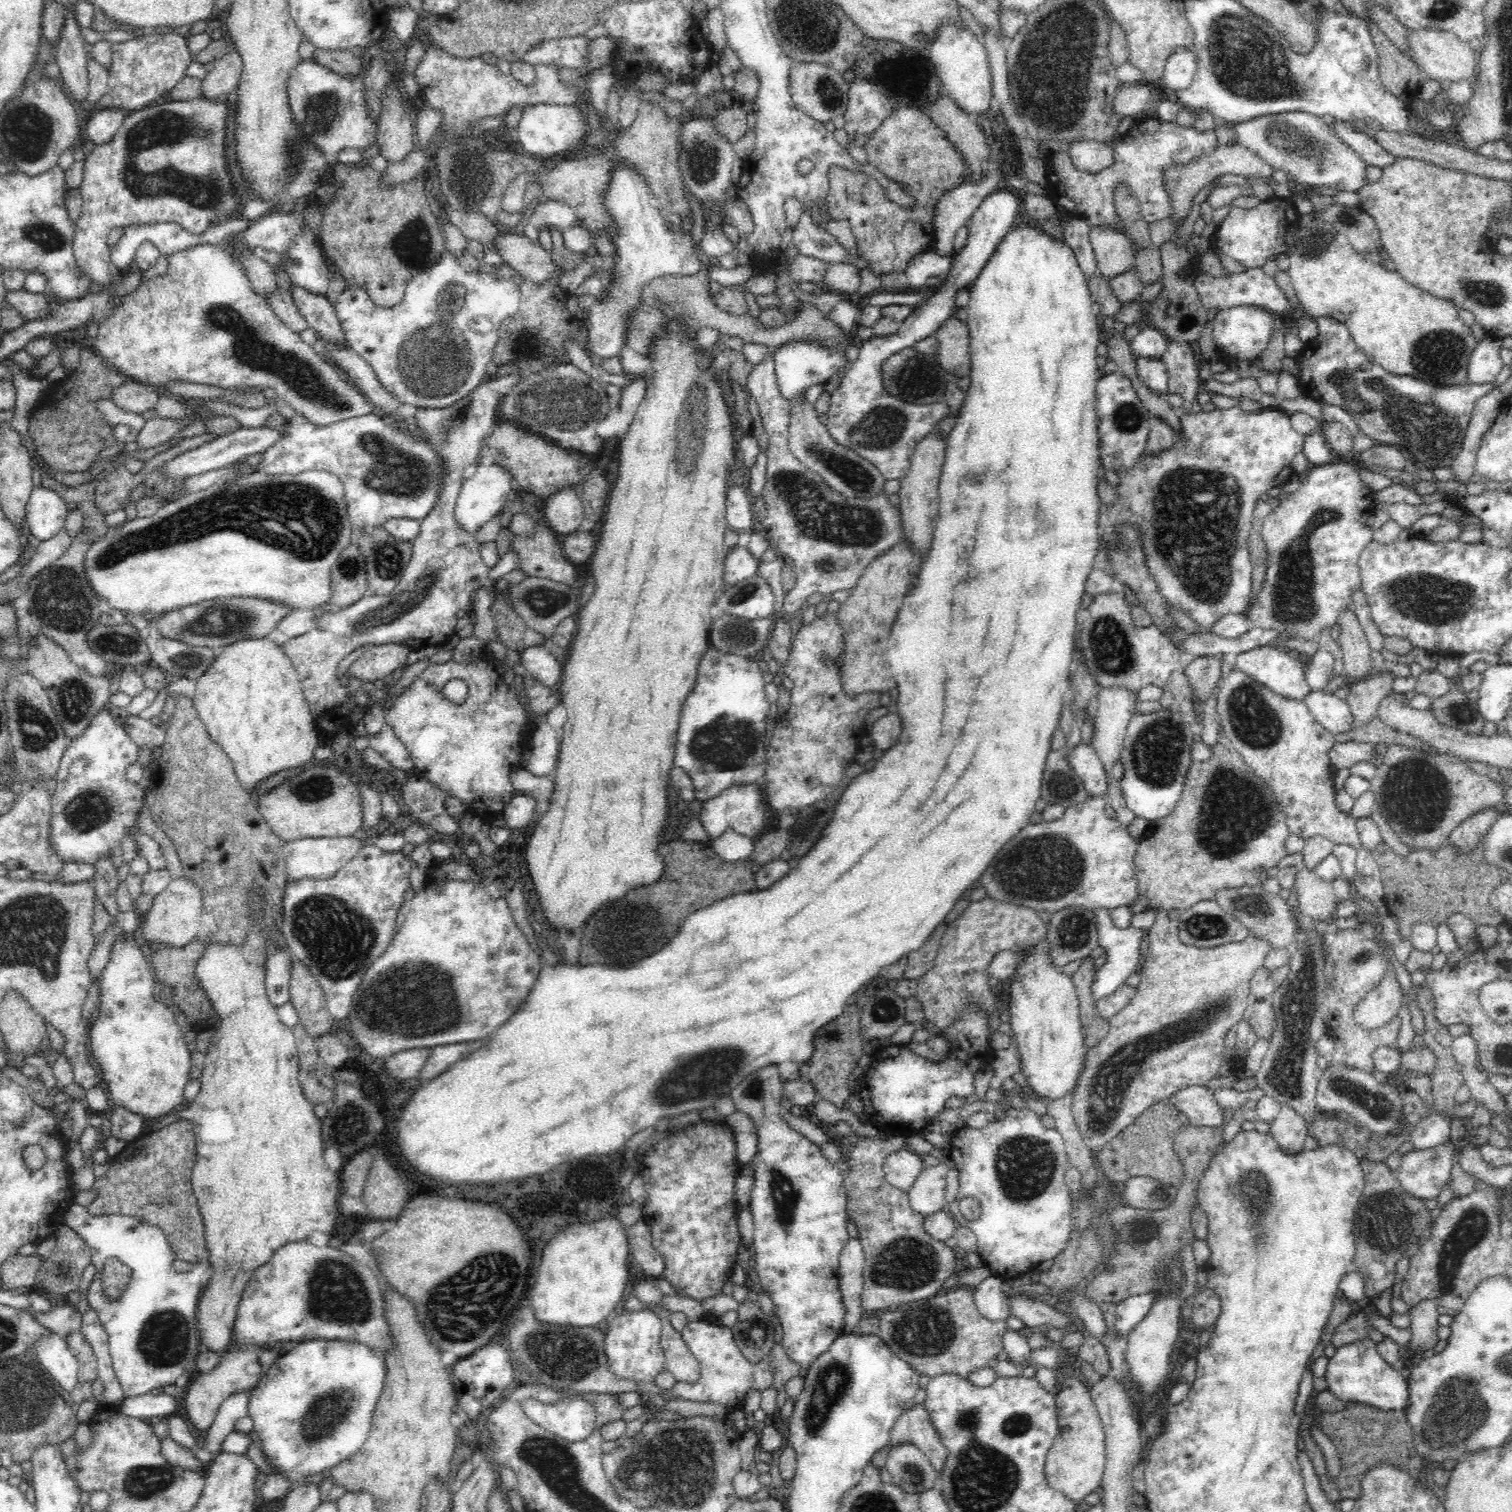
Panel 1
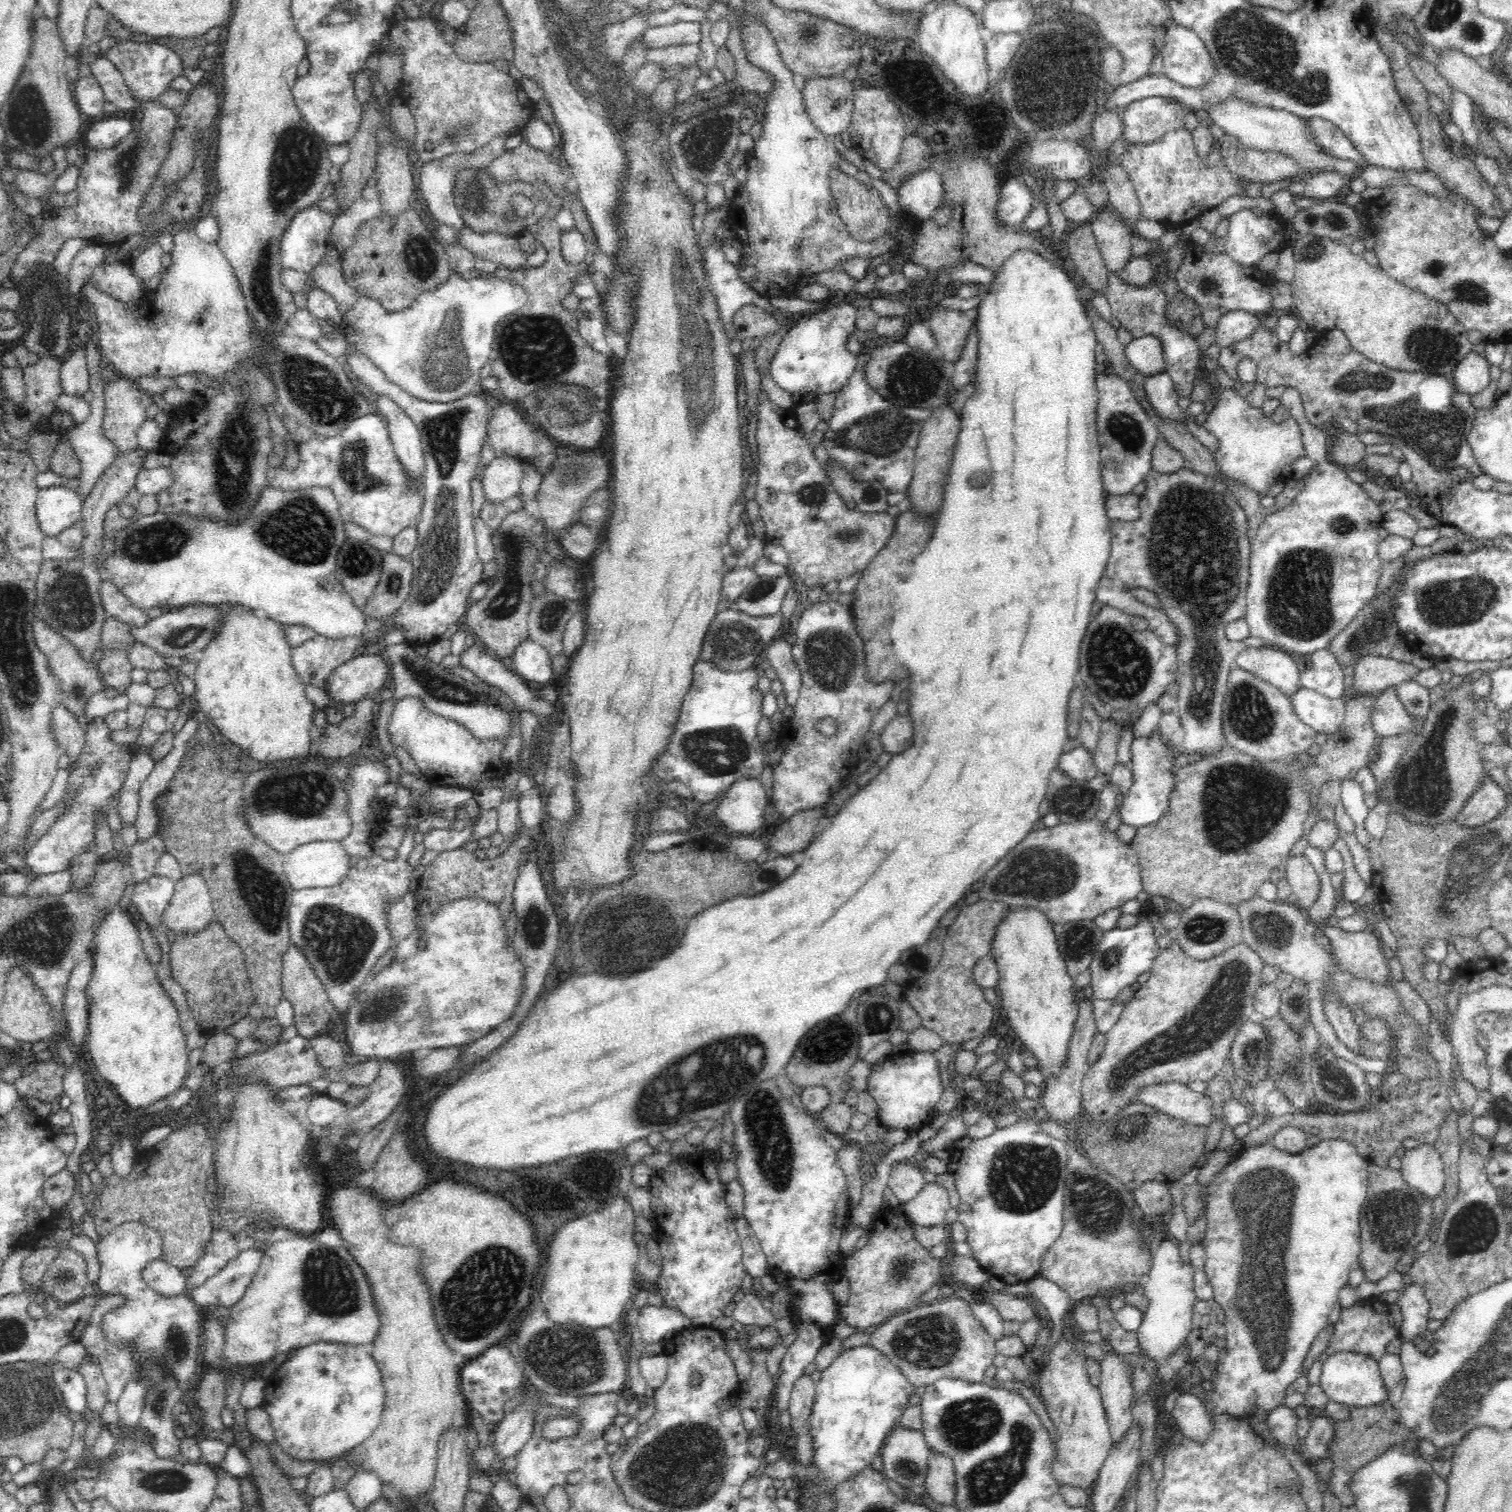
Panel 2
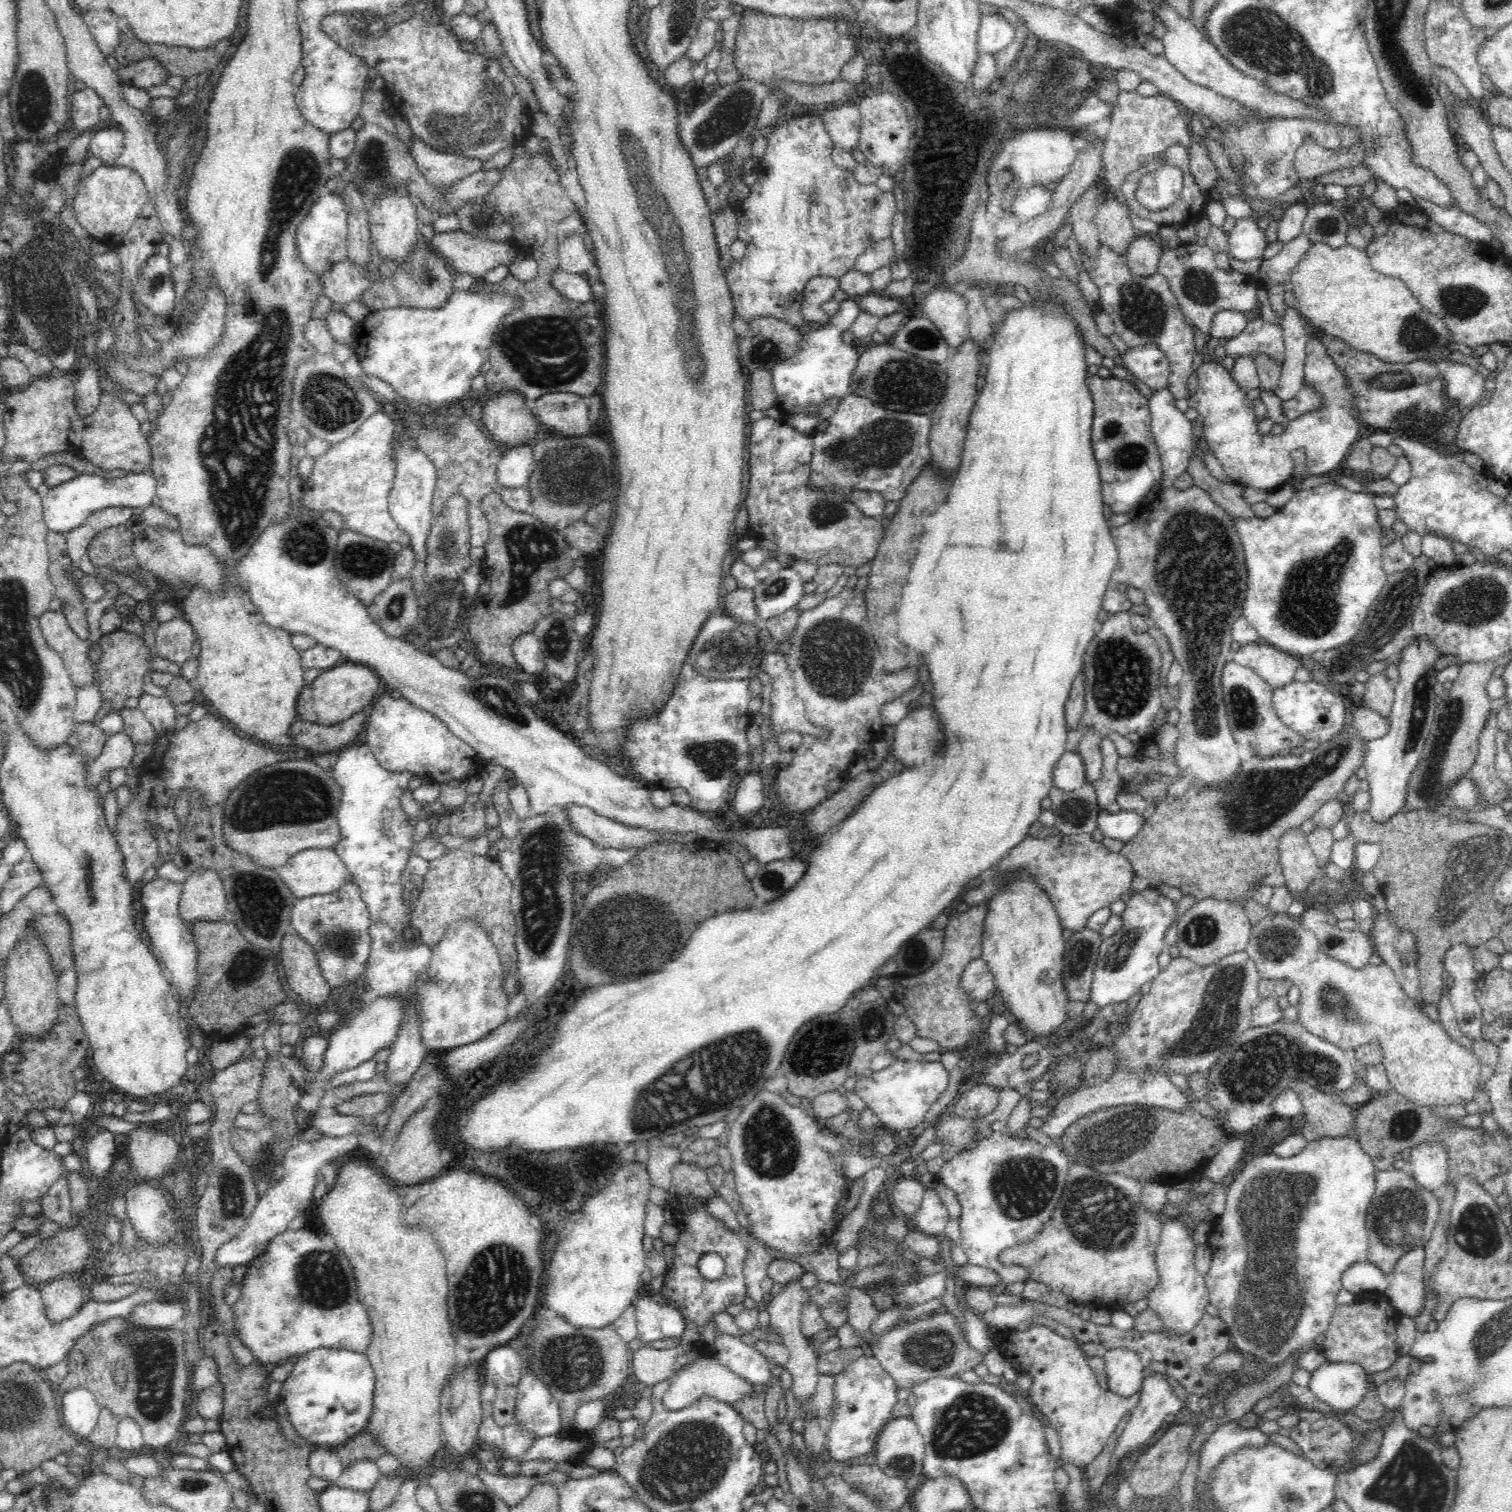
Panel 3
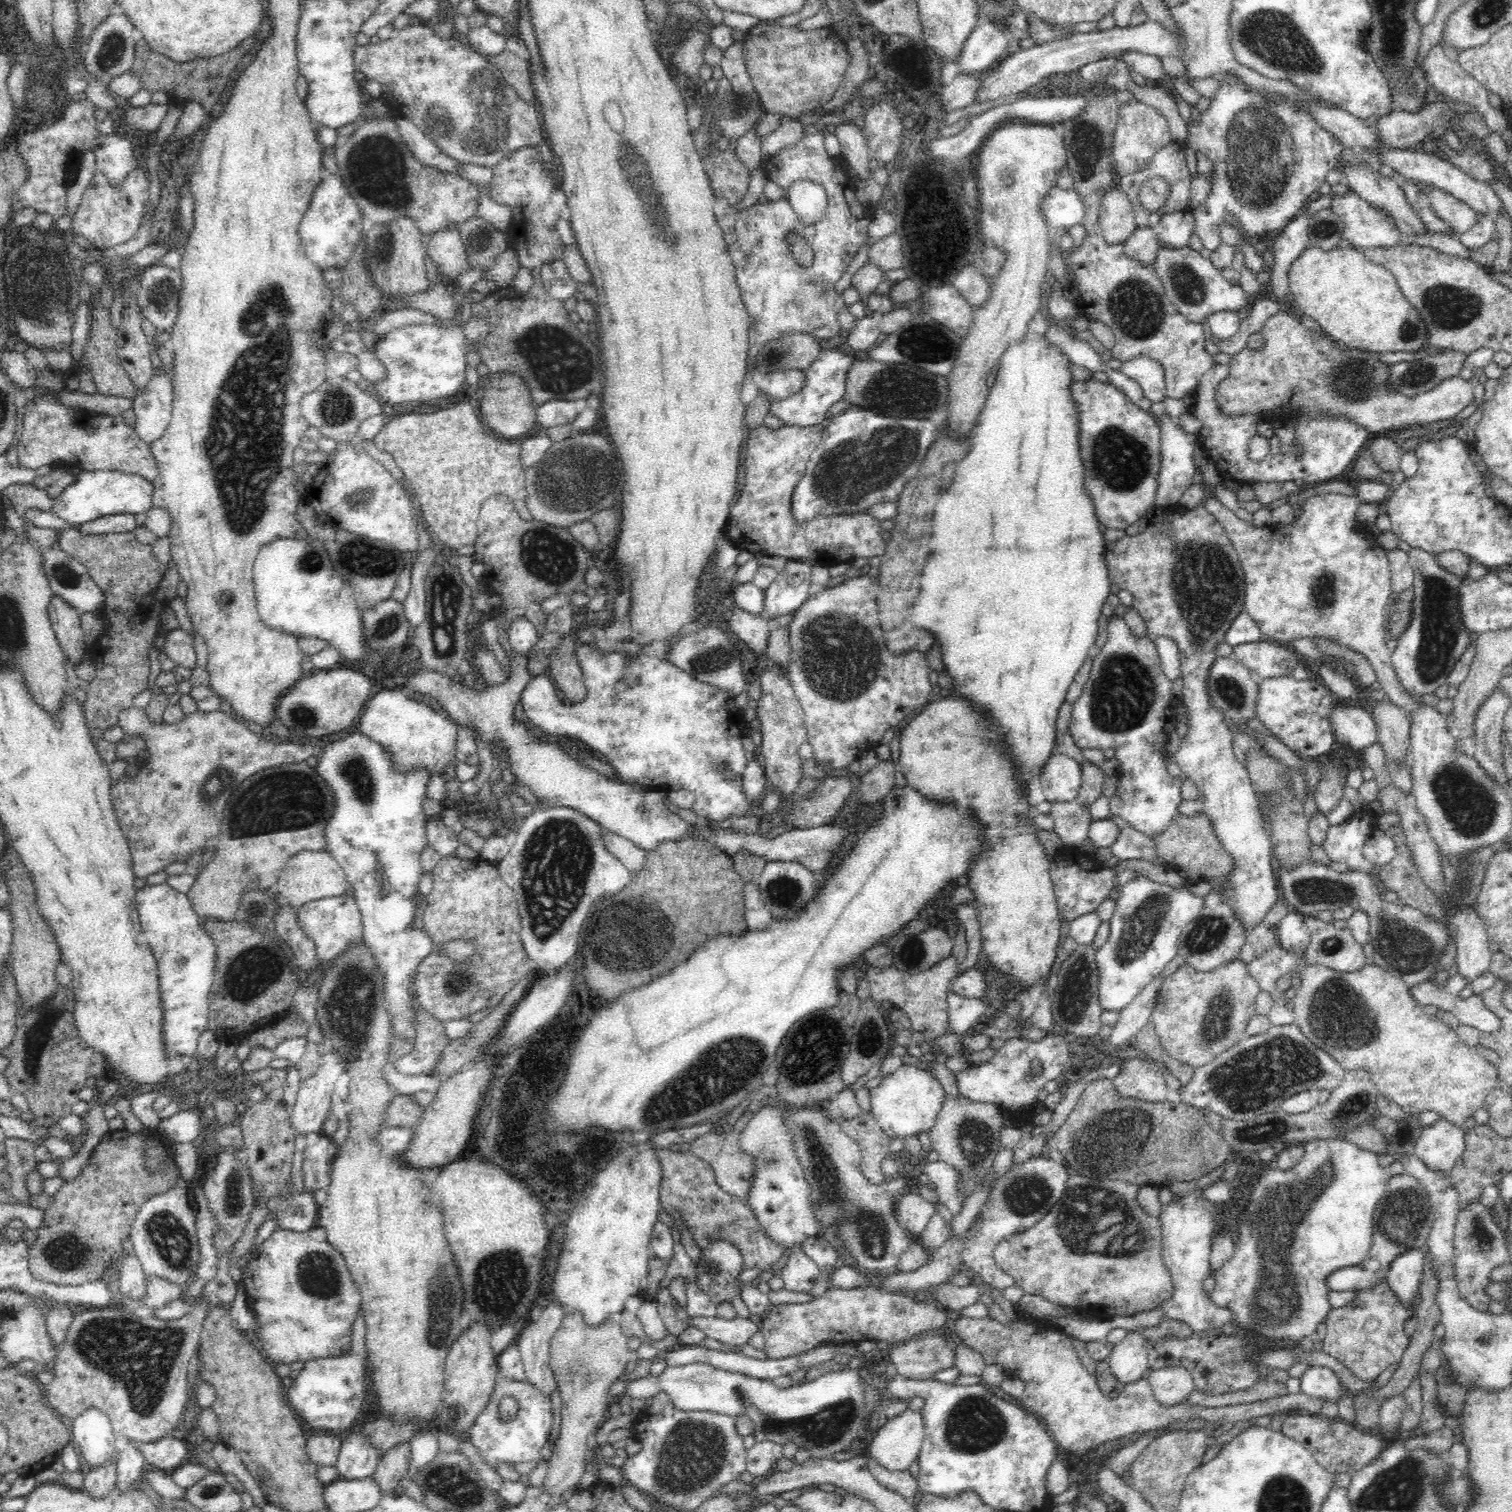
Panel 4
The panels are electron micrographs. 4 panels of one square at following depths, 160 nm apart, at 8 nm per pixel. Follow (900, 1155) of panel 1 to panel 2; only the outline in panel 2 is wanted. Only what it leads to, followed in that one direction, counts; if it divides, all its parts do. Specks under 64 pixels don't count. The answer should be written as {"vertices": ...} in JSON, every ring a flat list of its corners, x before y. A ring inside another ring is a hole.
{"vertices":[[905,1160,892,1164,888,1187,901,1204,911,1202,922,1190,926,1183,922,1174,923,1171,916,1165,906,1163]]}

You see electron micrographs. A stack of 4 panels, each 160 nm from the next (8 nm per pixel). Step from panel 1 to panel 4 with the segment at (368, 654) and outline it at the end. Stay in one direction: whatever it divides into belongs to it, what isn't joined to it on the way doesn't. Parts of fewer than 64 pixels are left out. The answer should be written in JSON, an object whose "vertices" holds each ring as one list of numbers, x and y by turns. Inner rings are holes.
{"vertices":[[350,665,334,669,315,670,305,674,278,702,278,720,293,734,310,739,330,736,338,730,356,725,368,700,372,682,370,673],[342,666,342,668,340,668]]}

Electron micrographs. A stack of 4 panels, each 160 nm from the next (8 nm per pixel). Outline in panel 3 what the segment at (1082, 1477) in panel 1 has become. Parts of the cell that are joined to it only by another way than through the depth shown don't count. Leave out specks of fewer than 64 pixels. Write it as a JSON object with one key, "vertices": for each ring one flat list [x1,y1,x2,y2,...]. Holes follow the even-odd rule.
{"vertices":[[1042,1325,1042,1332,995,1332,995,1348,1004,1352,1011,1362,1021,1366,1022,1374,1030,1374,1033,1384,1026,1394,1041,1420,1052,1427,1060,1439,1062,1465,1074,1464,1085,1470,1102,1452,1108,1439,1124,1416,1138,1407,1141,1391,1123,1398,1110,1390,1104,1391,1088,1366,1087,1357,1068,1338,1062,1338]]}

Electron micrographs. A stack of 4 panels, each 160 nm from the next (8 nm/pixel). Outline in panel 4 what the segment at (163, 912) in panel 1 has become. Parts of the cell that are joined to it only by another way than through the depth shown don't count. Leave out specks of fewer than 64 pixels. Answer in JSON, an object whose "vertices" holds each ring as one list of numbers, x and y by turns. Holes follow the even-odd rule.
{"vertices":[[306,762,273,766,245,778,226,806,212,860,196,872,195,883,188,890,187,897,195,914,203,919,235,921,239,895,244,889,276,884,288,858,302,850,324,851,324,826,334,812,334,804,333,790,315,767]]}

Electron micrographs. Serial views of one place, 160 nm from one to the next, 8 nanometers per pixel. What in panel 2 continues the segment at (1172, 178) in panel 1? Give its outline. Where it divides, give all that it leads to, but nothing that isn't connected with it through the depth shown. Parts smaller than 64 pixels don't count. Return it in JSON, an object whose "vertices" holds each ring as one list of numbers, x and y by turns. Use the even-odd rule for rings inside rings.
{"vertices":[[1224,133,1218,142,1227,169,1243,180,1263,184,1300,174,1294,160,1282,153,1247,149,1228,133]]}

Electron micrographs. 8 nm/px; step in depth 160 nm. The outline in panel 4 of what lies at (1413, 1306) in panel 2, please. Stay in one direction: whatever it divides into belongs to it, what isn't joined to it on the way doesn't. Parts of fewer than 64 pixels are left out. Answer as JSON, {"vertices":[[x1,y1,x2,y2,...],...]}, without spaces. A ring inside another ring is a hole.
{"vertices":[[1422,1249,1405,1250,1386,1270,1387,1286,1403,1308,1412,1308,1424,1274,1425,1252]]}

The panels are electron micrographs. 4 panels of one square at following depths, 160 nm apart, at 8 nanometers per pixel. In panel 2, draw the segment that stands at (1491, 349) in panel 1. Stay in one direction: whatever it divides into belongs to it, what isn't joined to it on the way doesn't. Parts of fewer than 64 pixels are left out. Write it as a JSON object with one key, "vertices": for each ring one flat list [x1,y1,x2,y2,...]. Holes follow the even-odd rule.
{"vertices":[[1470,351,1457,364,1452,376,1453,385,1458,392,1465,392,1470,396,1480,394,1490,384,1490,364,1486,357]]}

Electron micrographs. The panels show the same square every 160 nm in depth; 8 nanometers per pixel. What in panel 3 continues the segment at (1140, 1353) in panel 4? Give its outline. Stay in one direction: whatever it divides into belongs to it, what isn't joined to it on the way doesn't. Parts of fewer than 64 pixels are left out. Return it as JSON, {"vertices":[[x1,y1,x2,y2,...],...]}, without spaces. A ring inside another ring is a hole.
{"vertices":[[1110,1348,1103,1357,1108,1390,1123,1398,1141,1391,1145,1366,1136,1352,1125,1348]]}

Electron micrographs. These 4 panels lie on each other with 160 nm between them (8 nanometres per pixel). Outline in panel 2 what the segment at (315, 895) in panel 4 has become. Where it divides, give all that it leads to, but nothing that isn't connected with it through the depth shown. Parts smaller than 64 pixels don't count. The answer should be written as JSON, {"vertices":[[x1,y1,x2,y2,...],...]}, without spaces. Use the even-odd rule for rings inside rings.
{"vertices":[[308,842,287,852,284,870,293,890,339,883,354,860,341,842]]}

